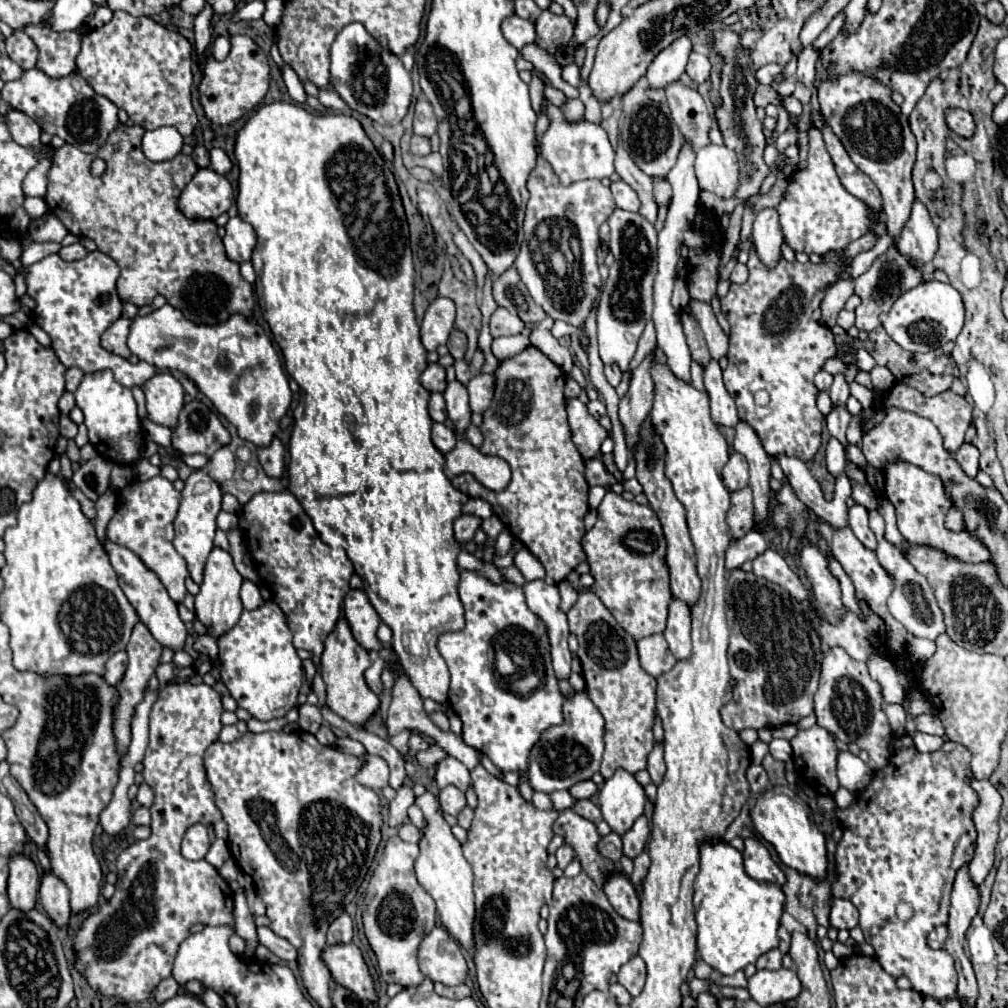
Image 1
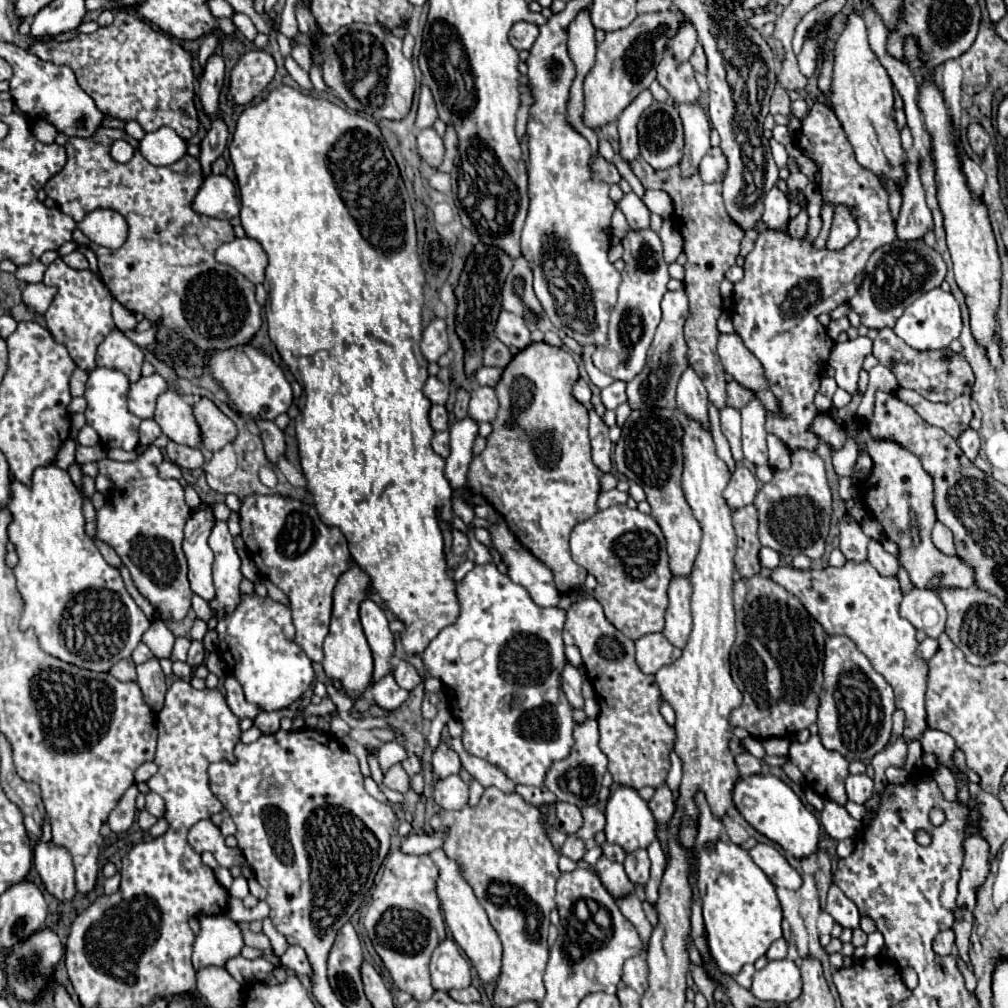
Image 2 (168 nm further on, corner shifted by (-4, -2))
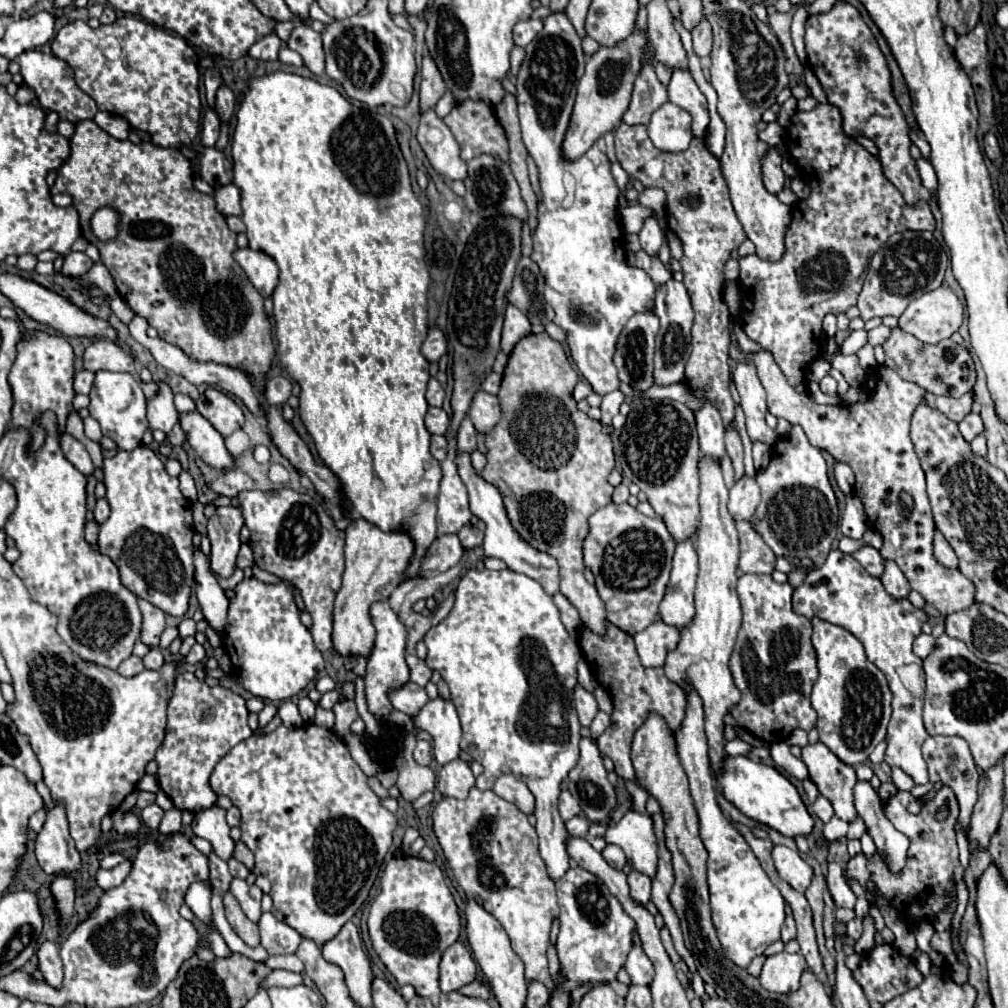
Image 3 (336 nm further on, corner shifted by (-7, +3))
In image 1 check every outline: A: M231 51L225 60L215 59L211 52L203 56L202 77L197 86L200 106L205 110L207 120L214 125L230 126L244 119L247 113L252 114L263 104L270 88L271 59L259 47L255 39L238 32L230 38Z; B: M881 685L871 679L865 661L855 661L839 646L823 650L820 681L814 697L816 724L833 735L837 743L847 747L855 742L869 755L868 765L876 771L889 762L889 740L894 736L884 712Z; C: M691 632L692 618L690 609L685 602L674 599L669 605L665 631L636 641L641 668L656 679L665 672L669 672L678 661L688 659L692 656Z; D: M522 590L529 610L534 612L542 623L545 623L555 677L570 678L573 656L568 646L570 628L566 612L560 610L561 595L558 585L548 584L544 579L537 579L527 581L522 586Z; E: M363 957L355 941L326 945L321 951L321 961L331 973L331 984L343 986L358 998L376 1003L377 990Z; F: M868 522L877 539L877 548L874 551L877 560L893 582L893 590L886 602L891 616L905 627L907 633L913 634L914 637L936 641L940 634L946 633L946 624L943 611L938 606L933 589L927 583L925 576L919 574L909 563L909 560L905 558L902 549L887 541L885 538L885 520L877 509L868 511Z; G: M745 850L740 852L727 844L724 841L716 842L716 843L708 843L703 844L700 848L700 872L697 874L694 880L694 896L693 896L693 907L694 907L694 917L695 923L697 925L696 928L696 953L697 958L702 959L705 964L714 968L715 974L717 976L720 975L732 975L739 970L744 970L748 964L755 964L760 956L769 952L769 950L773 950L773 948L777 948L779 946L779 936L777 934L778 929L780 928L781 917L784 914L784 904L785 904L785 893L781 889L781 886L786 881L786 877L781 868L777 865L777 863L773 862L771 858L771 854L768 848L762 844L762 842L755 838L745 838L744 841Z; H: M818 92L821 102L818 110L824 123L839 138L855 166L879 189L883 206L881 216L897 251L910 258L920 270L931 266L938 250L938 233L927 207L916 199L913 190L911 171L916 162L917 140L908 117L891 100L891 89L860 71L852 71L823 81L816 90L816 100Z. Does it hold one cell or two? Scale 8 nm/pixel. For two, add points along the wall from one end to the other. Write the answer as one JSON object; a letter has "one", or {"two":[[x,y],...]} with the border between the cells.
{"A":"one","B":"one","C":{"two":[[662,633],[668,649],[678,660]]},"D":"one","E":"one","F":"one","G":{"two":[[742,852],[743,869],[749,875],[756,879],[772,881],[780,887]]},"H":{"two":[[915,198],[912,201],[908,220],[895,241]]}}

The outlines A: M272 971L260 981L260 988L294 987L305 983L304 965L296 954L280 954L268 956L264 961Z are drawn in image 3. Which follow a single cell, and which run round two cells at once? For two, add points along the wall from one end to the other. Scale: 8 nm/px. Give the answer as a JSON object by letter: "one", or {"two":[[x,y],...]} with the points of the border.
{"A":{"two":[[273,970],[275,968],[285,968],[303,974]]}}

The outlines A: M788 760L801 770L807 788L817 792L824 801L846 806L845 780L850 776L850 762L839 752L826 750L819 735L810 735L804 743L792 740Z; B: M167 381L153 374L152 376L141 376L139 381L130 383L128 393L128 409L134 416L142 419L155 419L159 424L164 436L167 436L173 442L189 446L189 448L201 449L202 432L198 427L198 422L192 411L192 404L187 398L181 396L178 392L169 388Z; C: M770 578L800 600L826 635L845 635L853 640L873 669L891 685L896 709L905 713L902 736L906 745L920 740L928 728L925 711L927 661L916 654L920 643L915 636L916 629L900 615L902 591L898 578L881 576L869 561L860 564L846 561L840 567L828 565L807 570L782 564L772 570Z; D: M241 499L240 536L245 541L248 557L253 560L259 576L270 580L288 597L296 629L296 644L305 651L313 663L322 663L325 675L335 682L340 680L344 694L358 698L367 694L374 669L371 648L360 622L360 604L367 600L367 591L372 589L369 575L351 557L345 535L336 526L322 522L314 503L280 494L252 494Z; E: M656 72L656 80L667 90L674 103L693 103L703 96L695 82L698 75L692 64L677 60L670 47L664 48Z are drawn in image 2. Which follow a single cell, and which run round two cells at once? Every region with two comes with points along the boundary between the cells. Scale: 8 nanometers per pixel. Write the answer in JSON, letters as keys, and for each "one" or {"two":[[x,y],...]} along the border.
{"A":"one","B":{"two":[[169,389],[157,398],[153,412],[154,418]]},"C":"one","D":{"two":[[353,560],[336,580],[332,592],[329,626],[321,649],[323,653],[322,663]]},"E":"one"}

